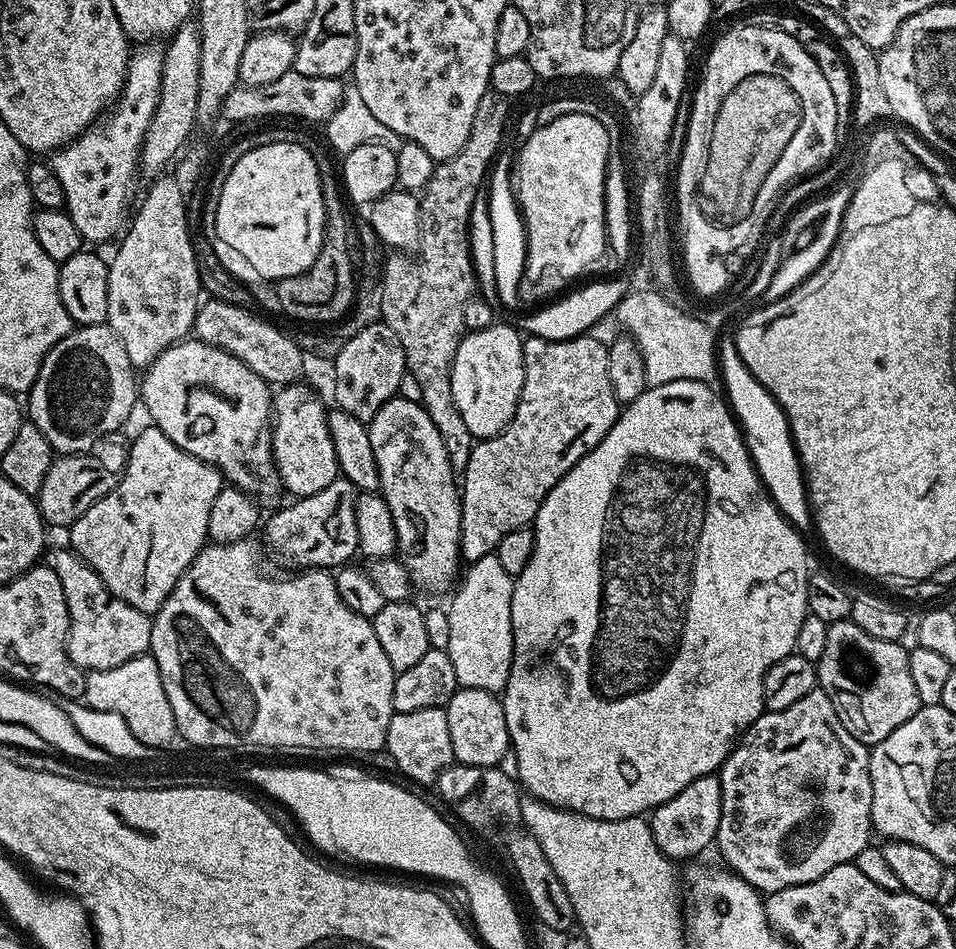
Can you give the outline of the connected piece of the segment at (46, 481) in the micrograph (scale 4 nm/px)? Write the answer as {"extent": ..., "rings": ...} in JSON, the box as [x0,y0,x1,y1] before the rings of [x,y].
{"extent":[38,431,130,529],"rings":[[[123,431],[114,432],[111,436],[103,436],[93,448],[89,448],[86,452],[60,454],[53,459],[50,470],[46,470],[46,478],[42,478],[42,486],[38,493],[38,507],[41,516],[44,517],[45,525],[57,524],[58,527],[67,529],[75,520],[82,518],[82,514],[86,514],[86,510],[90,510],[90,506],[94,506],[98,498],[114,490],[114,486],[124,477],[124,470],[128,467],[130,440],[124,435]]]}

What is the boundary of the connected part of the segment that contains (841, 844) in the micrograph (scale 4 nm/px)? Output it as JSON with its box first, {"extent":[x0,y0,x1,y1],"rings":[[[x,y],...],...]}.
{"extent":[714,686,873,894],"rings":[[[818,686],[806,694],[806,698],[798,698],[794,706],[786,706],[786,710],[777,712],[764,711],[761,716],[753,722],[751,728],[744,731],[735,748],[724,759],[724,763],[718,769],[720,785],[722,786],[722,818],[718,826],[714,844],[724,855],[724,860],[729,869],[741,876],[751,888],[761,894],[777,892],[783,888],[789,888],[795,884],[814,882],[826,874],[826,870],[834,870],[839,864],[850,864],[863,848],[869,847],[868,835],[873,835],[872,826],[872,787],[870,786],[870,770],[868,769],[868,758],[870,755],[869,745],[858,742],[846,726],[842,726],[842,718],[834,710],[834,702],[826,698],[826,694]]]}

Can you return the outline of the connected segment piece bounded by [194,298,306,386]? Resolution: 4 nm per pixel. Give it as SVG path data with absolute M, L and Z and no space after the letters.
M205 299L196 311L194 325L195 339L206 342L218 350L226 350L226 354L234 354L254 374L258 374L270 386L287 386L297 383L304 372L306 357L303 350L296 345L291 335L287 336L280 328L275 328L268 320L255 316L255 311L230 306L221 300Z

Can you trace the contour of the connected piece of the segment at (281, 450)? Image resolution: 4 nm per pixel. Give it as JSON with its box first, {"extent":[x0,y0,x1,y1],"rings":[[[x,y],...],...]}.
{"extent":[274,416,341,498],"rings":[[[296,416],[285,424],[278,424],[274,428],[274,459],[283,491],[293,492],[291,495],[299,498],[326,490],[341,475],[327,423],[312,416]]]}

